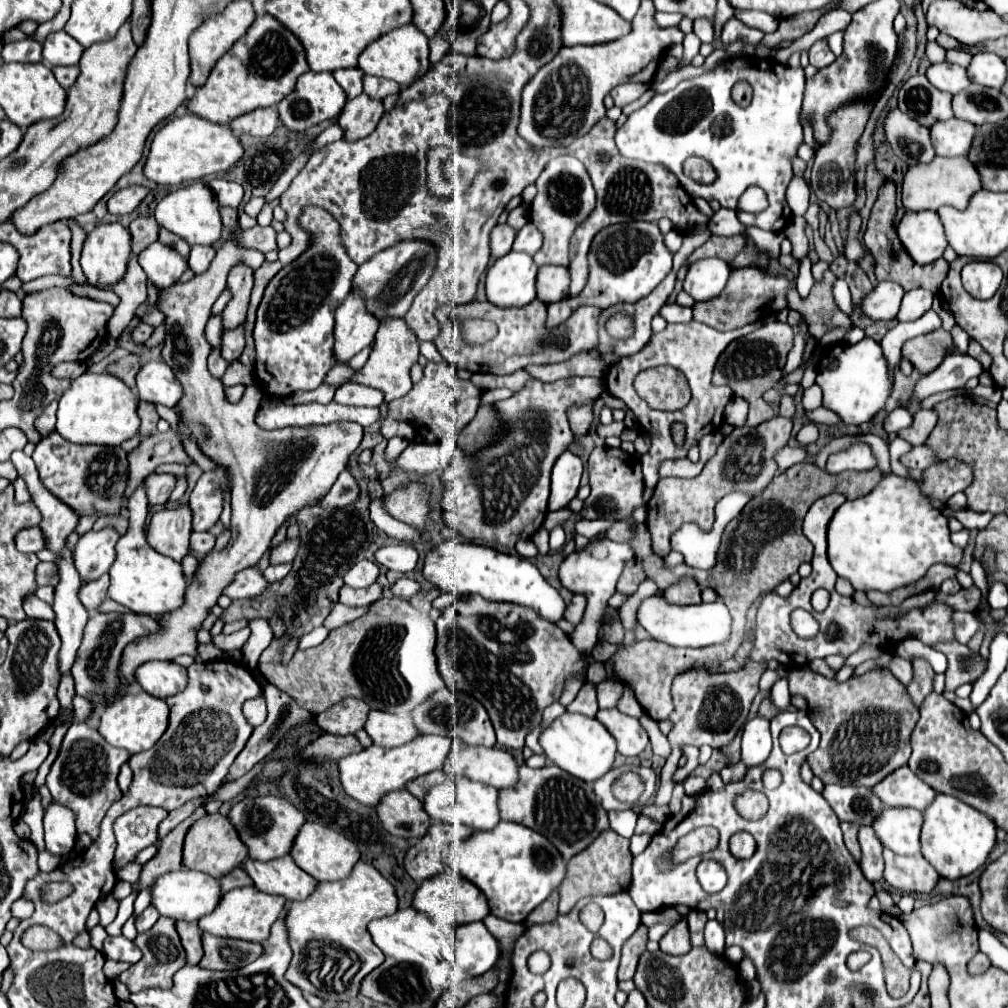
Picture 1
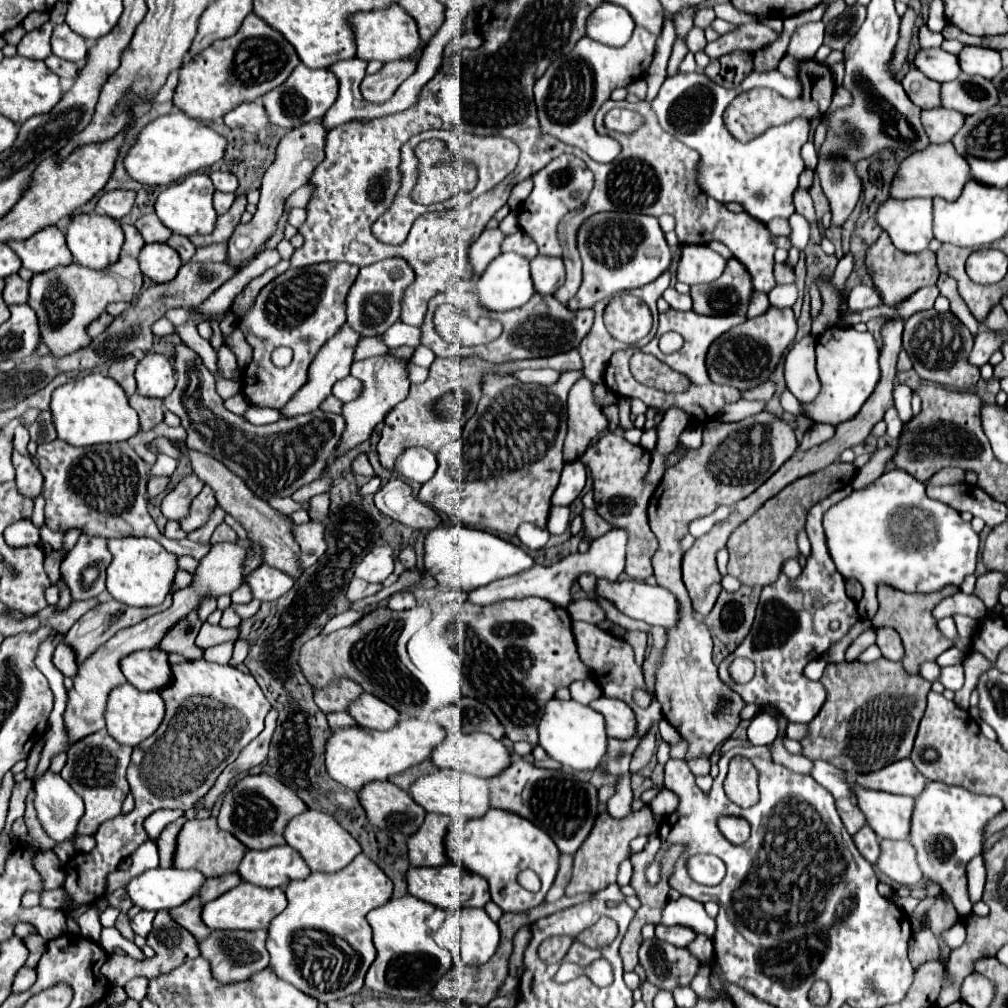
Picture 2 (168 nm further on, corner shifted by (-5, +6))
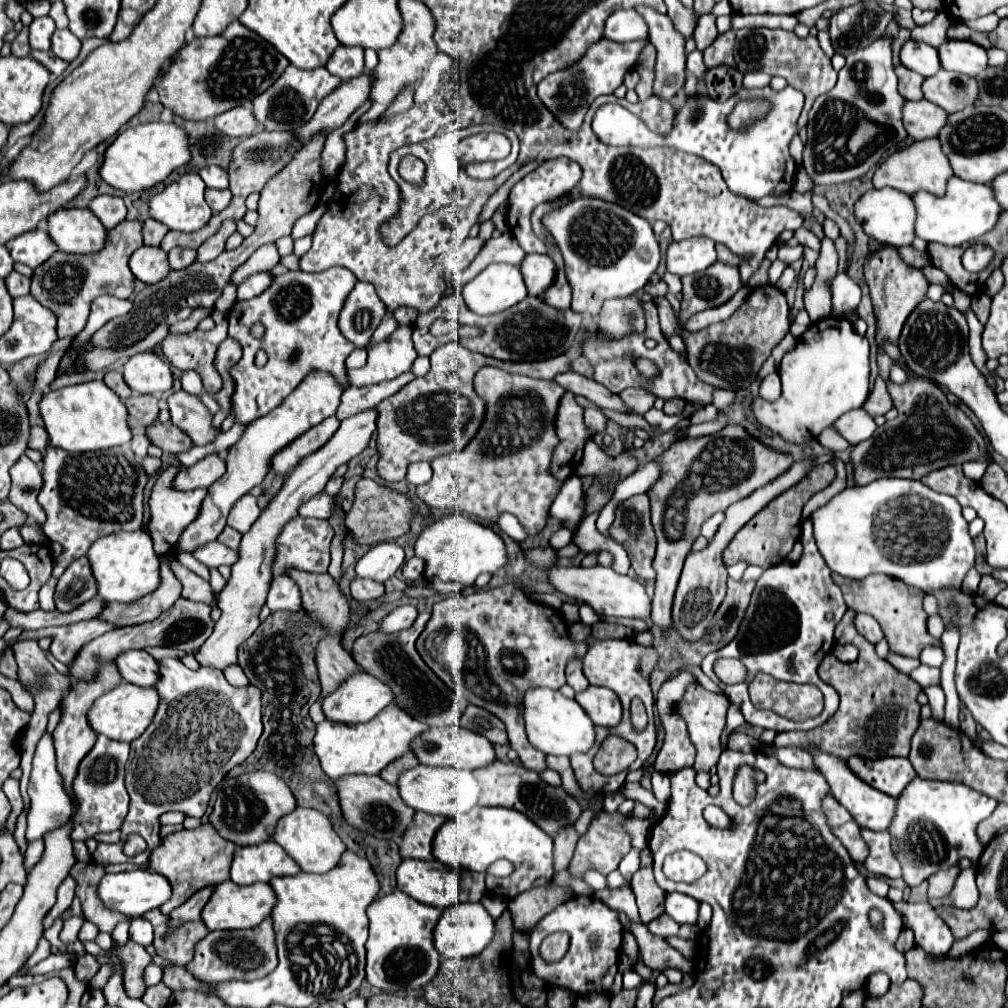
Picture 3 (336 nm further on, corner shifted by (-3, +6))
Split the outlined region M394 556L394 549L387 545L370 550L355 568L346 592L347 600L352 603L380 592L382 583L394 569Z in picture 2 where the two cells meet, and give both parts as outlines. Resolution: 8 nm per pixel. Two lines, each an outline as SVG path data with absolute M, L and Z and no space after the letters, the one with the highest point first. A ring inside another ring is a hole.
M376 546L364 556L358 567L355 568L354 577L371 583L383 583L394 569L394 549L392 547Z
M352 578L346 592L346 598L349 602L356 602L363 598L373 596L382 590L382 583L365 582L359 578Z

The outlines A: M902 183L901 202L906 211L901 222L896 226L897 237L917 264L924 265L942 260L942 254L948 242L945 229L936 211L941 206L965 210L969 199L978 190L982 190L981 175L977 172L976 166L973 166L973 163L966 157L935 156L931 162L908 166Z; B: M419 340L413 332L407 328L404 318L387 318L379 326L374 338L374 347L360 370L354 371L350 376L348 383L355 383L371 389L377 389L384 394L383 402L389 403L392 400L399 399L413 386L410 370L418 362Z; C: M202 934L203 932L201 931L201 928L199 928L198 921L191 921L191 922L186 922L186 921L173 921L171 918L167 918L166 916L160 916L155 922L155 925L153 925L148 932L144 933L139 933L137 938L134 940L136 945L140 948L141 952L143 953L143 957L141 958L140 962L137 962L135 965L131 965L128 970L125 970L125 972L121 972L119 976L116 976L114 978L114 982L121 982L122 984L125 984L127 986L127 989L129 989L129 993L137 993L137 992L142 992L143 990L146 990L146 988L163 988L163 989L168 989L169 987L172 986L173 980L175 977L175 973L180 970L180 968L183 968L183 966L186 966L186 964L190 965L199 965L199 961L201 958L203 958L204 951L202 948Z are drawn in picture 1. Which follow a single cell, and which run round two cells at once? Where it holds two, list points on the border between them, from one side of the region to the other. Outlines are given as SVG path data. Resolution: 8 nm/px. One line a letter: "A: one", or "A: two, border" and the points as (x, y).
A: two, border (906, 211), (921, 209), (935, 211)
B: one
C: two, border (175, 921), (174, 928), (178, 933), (185, 958), (188, 962)

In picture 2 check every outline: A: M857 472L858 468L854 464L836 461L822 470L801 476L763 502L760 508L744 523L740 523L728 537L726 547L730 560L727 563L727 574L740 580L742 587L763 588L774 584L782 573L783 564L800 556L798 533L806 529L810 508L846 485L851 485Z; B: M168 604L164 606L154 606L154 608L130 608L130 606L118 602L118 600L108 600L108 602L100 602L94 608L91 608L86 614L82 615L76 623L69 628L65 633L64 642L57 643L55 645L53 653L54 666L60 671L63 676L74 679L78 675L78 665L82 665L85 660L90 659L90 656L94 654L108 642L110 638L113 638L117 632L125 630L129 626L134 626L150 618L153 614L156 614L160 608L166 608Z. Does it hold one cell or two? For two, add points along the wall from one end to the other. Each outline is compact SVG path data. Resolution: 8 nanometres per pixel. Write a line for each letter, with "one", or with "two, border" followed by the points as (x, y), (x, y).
A: one
B: two, border (63, 642), (73, 651), (75, 660), (79, 664)

